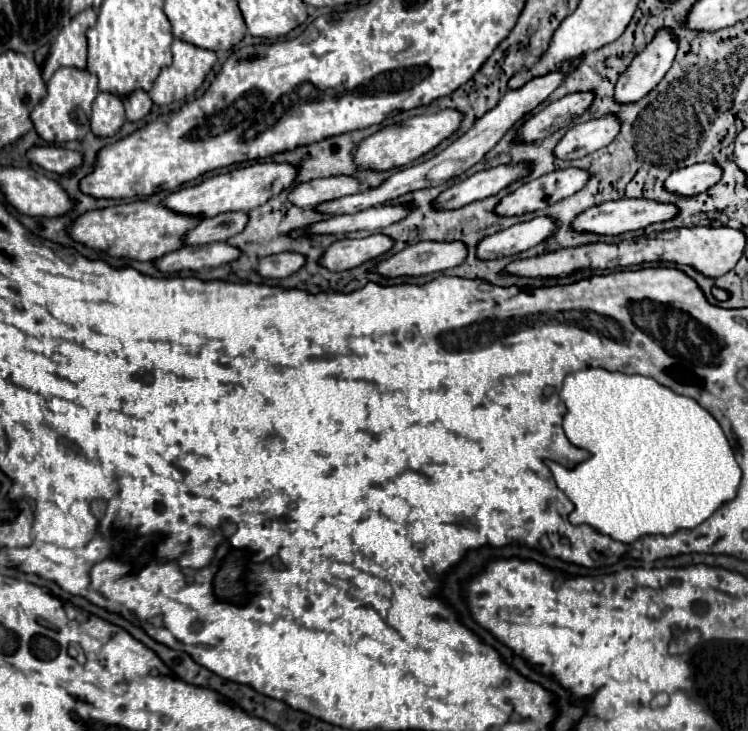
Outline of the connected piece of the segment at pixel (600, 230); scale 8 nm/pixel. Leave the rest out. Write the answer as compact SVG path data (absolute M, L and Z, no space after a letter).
M614 200L614 202L602 202L596 204L584 212L580 212L570 228L574 232L592 232L592 234L602 234L602 236L616 236L616 234L624 234L628 230L640 230L646 228L654 222L664 222L676 216L676 206L672 204L660 204L660 202L652 202L652 200Z

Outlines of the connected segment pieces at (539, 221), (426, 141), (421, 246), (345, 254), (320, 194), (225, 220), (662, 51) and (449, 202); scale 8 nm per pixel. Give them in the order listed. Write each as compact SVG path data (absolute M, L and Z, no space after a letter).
M534 218L530 222L514 224L492 236L486 236L476 246L476 256L480 260L498 260L502 256L520 254L532 246L538 246L556 232L556 222L552 218Z
M440 110L434 114L424 114L424 116L414 116L408 118L400 124L386 126L372 136L364 138L356 152L354 152L354 164L358 170L394 170L410 164L412 160L420 158L422 154L430 152L436 148L444 138L448 138L460 124L462 114L458 110Z
M418 242L416 246L408 246L402 252L378 262L370 268L384 278L398 276L426 276L432 272L448 270L464 262L466 246L462 242Z
M372 234L358 240L336 240L320 256L320 264L332 272L344 272L386 254L390 248L392 238L384 234Z
M332 176L322 180L310 180L304 184L296 184L288 192L288 202L298 208L316 206L320 202L342 198L344 194L354 194L358 188L358 180L352 176Z
M224 212L214 218L204 218L196 228L188 230L182 236L184 246L202 246L210 242L226 242L232 234L244 230L244 222L248 216L244 212Z
M660 30L656 38L644 48L626 72L618 78L614 100L618 104L632 104L644 98L670 70L676 56L676 42L668 30Z
M496 166L490 170L482 170L440 192L432 204L436 210L456 210L470 202L498 194L510 182L520 180L526 174L528 166Z

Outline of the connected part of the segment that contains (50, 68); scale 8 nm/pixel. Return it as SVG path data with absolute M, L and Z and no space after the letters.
M88 8L78 16L74 16L70 24L60 30L42 66L44 82L48 82L50 76L62 66L86 68L86 30L94 24L96 24L96 10Z

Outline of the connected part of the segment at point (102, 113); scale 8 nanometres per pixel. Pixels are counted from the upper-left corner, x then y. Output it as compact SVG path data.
M100 92L92 104L90 126L96 136L114 136L124 124L122 98L110 92Z

